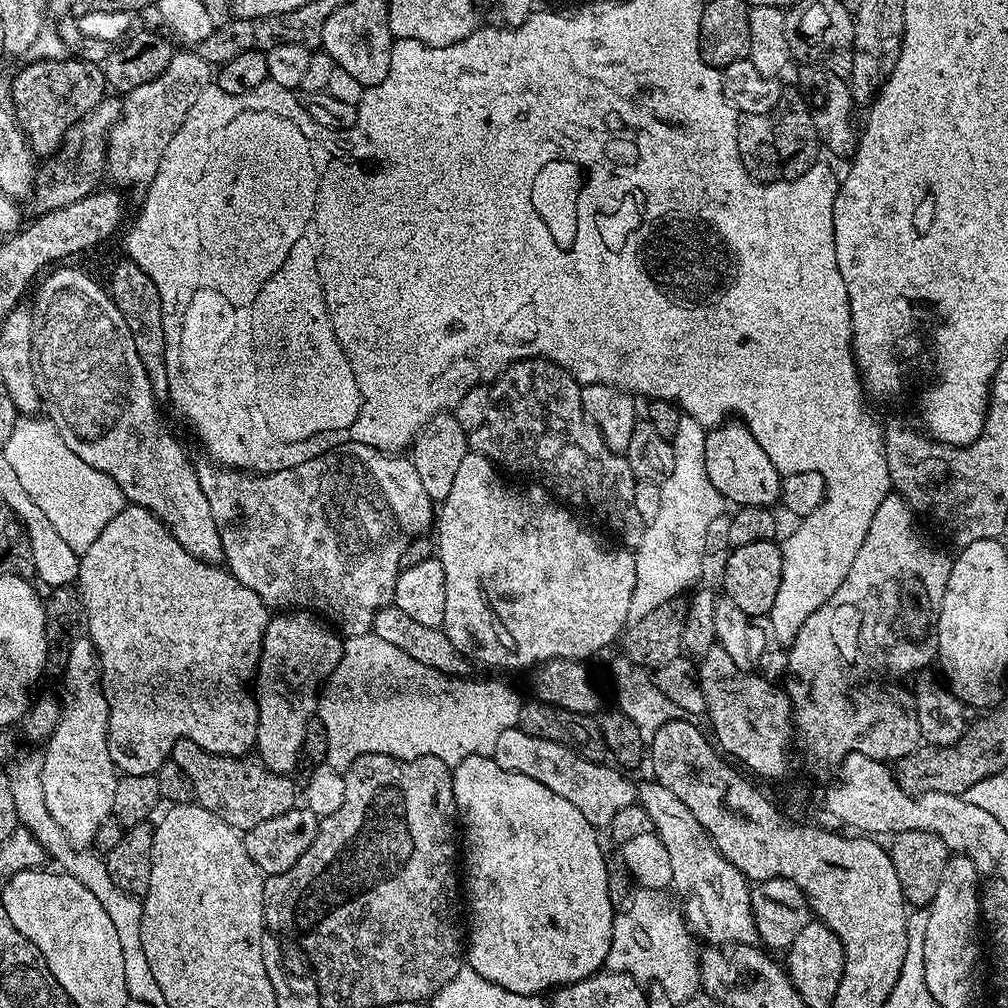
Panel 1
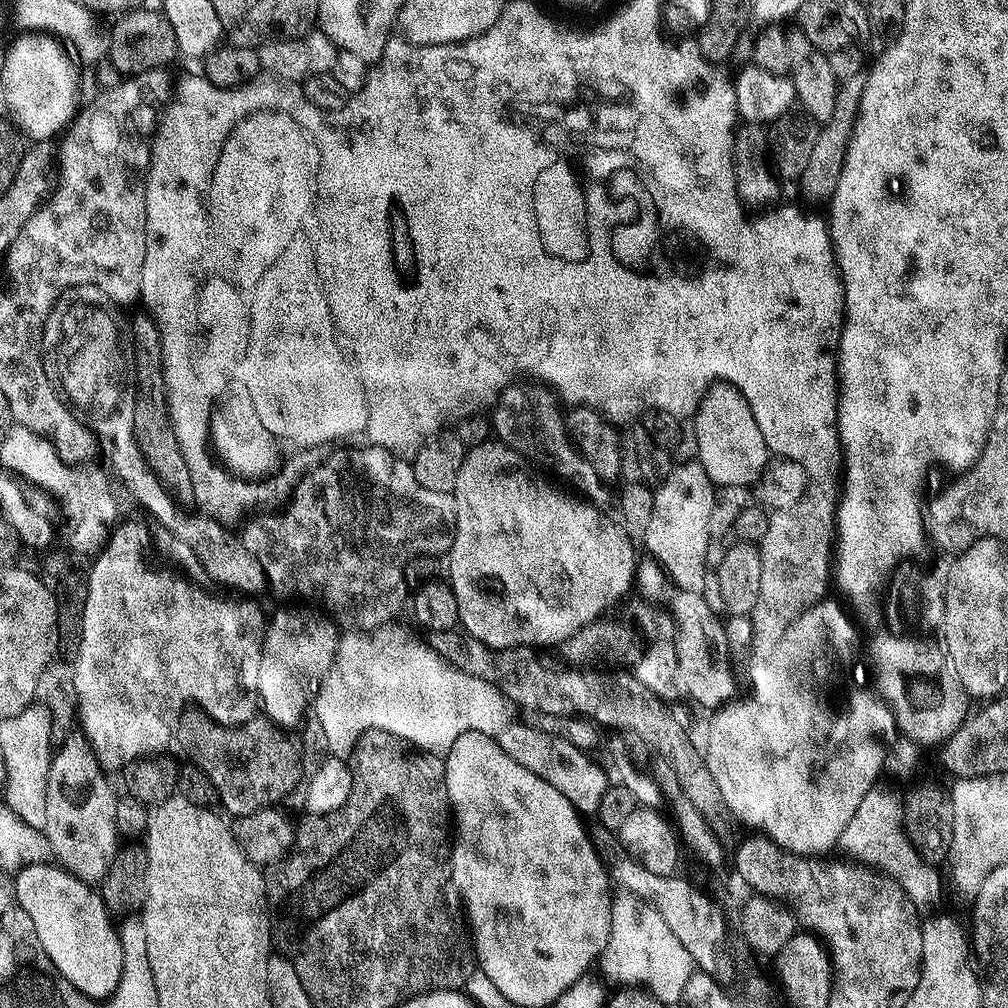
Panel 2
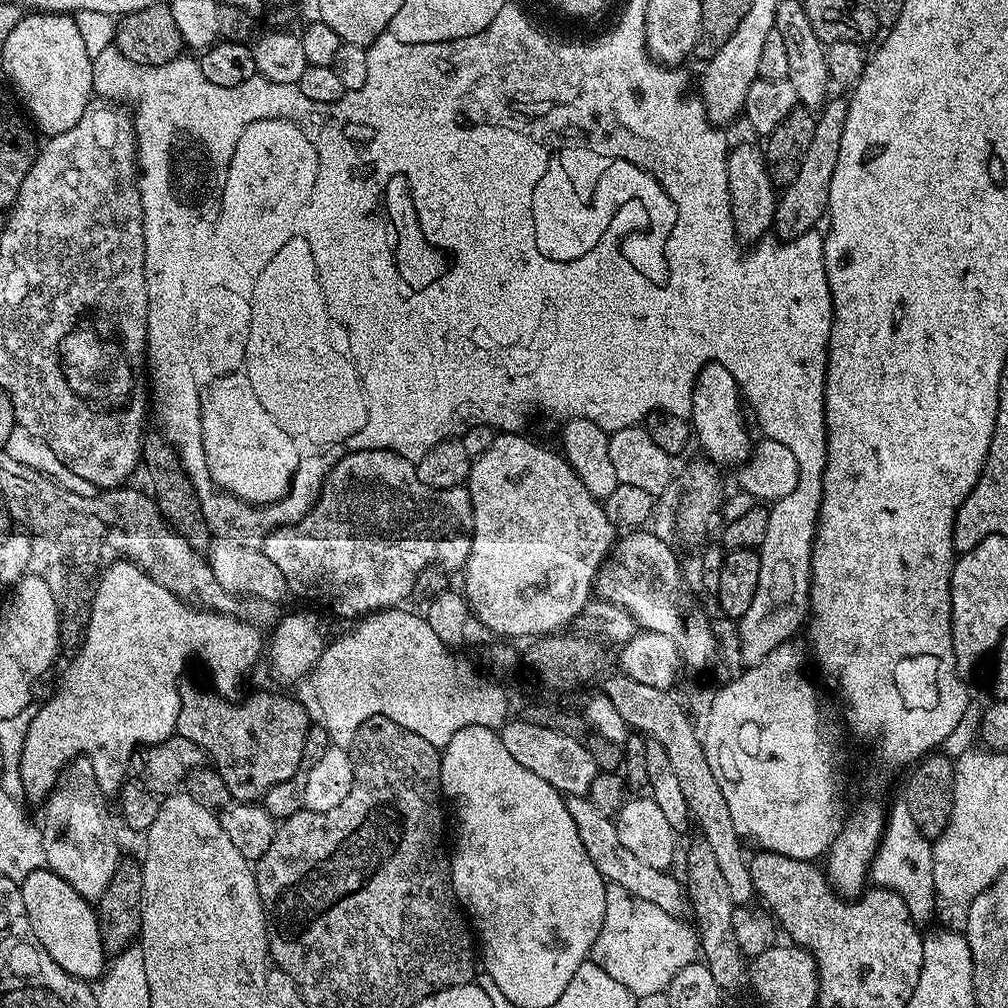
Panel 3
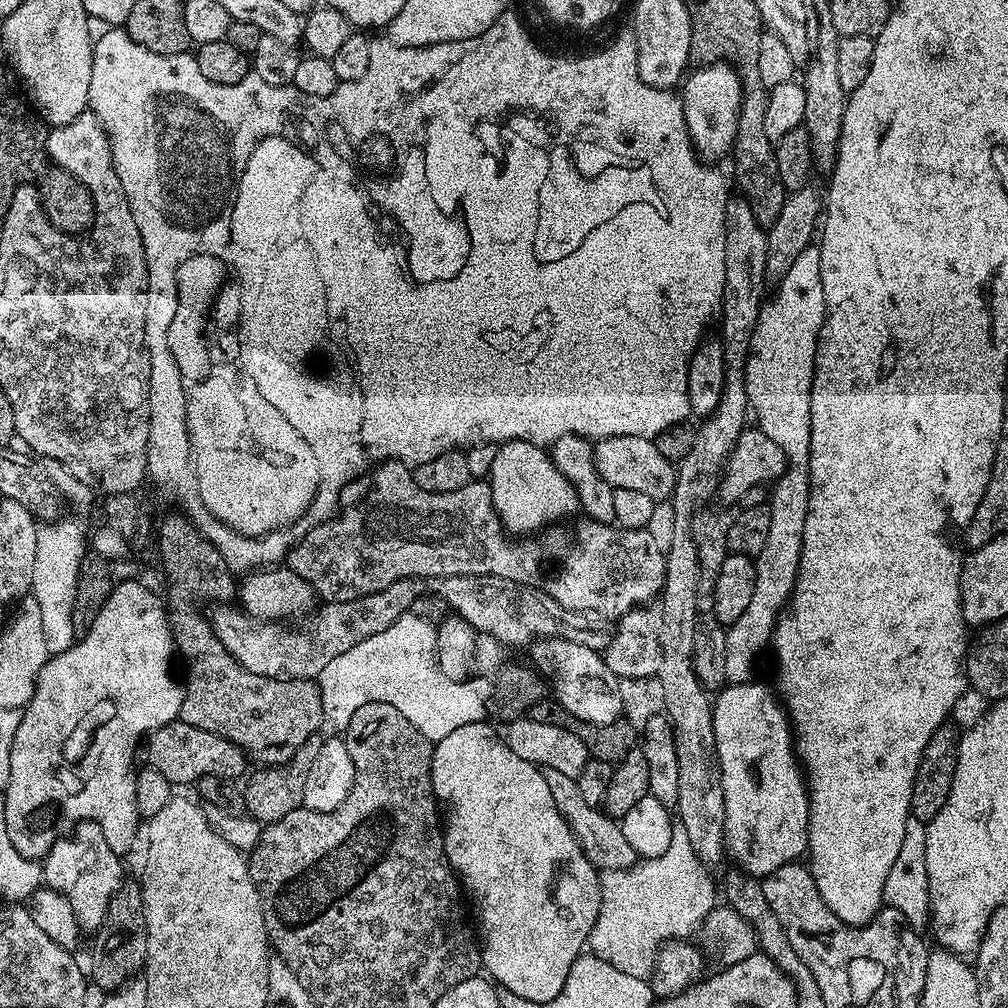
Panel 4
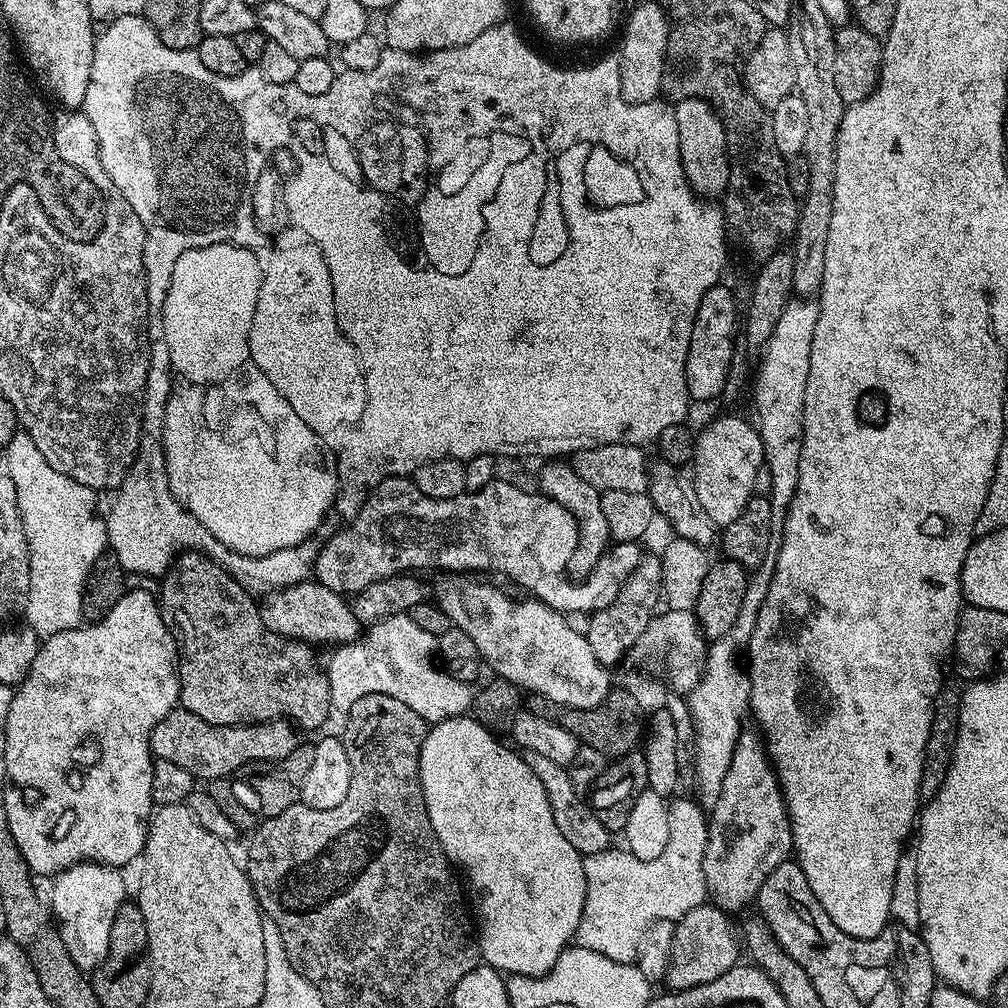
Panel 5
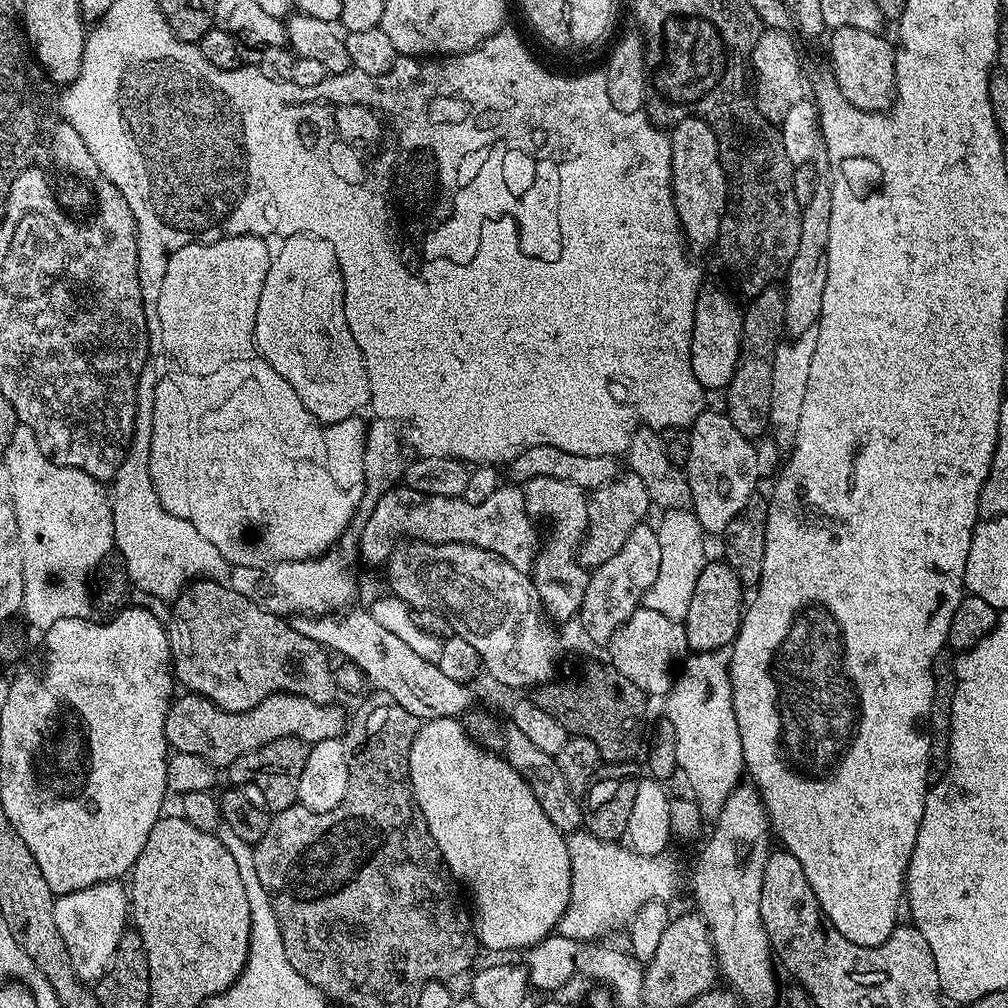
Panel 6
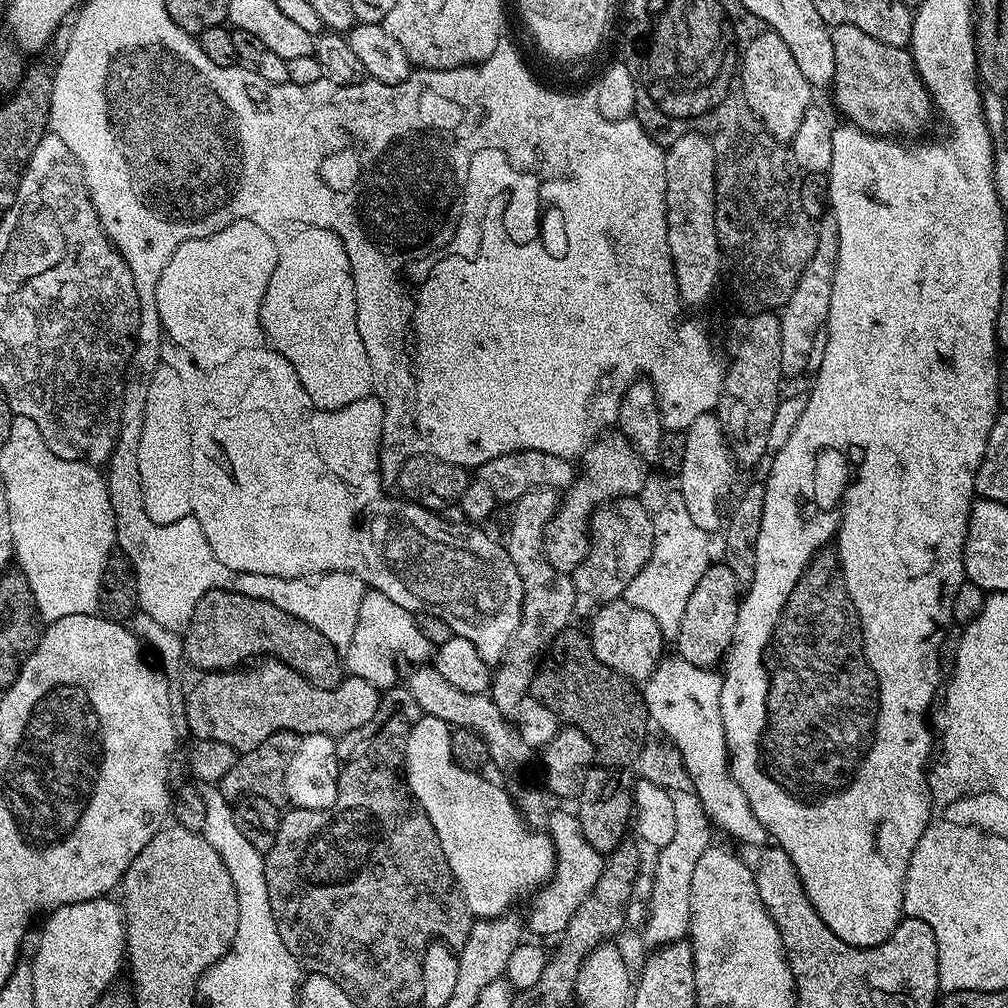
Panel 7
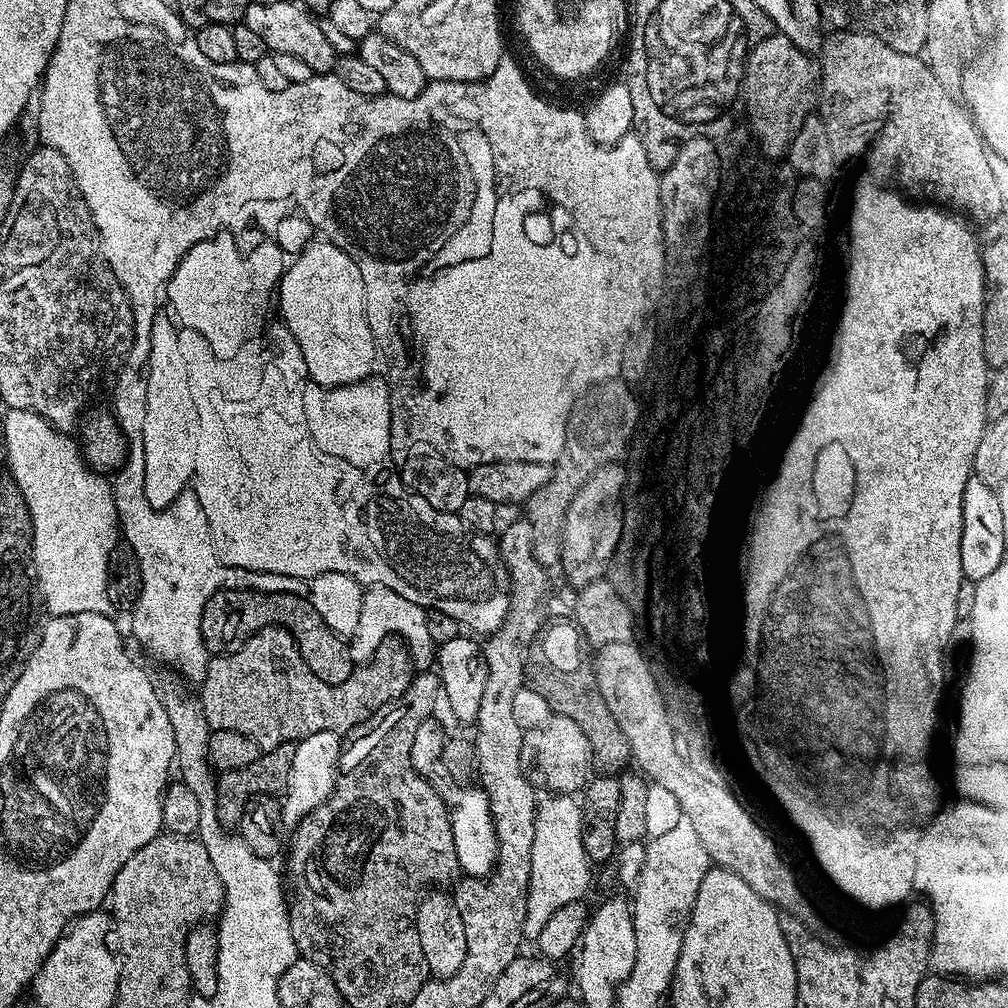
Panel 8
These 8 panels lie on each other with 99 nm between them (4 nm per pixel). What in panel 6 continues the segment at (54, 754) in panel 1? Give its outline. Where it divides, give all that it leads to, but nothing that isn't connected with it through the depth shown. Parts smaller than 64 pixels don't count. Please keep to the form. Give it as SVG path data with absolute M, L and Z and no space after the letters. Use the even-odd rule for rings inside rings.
M105 882L57 895L52 905L52 913L54 914L54 926L58 926L58 934L62 934L73 962L107 961L126 931L130 905L123 883L120 885L120 882Z

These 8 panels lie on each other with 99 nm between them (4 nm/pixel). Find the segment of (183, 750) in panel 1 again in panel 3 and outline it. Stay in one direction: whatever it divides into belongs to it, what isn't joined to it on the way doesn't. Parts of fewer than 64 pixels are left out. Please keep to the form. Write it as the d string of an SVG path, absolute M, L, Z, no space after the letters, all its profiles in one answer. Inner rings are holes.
M188 688L184 693L181 691L178 696L178 707L176 708L176 727L174 729L175 735L181 736L182 738L190 738L190 742L194 742L194 746L198 746L205 754L205 757L210 761L211 767L216 769L216 773L220 775L222 778L222 782L226 782L226 790L230 790L230 794L232 795L233 801L236 802L256 802L259 801L262 797L265 796L266 793L269 792L271 788L274 786L278 786L278 782L286 782L286 778L290 778L293 774L298 770L298 762L302 762L302 742L306 742L306 734L308 733L308 729L310 727L310 719L308 720L308 712L303 708L302 705L299 704L296 700L291 700L288 696L279 696L276 692L256 692L253 696L248 696L244 701L241 702L240 705L232 704L236 702L229 702L225 697L217 694L215 691L209 690L209 692L203 692L200 688Z

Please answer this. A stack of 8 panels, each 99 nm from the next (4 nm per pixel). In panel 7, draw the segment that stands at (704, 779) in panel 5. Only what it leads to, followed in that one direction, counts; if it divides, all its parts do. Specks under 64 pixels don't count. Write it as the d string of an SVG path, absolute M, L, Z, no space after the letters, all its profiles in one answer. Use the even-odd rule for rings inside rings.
M672 654L661 659L660 665L654 670L654 674L642 684L644 705L648 708L648 714L653 725L656 724L661 733L670 743L681 752L682 762L693 783L693 792L702 802L704 812L713 825L719 826L726 832L730 832L736 839L744 844L760 850L769 843L770 837L762 822L754 818L750 810L750 802L746 794L742 794L742 786L732 777L732 766L726 746L726 730L722 726L722 676L719 671L694 666L686 662L682 657Z

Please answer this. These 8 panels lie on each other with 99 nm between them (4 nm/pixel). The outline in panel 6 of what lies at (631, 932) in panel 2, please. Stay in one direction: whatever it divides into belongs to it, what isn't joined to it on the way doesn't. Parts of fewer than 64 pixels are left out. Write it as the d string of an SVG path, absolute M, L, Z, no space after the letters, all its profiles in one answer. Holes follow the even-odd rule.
M586 830L567 833L568 854L570 856L570 902L562 914L558 925L559 935L583 942L596 942L600 936L627 929L628 923L643 904L651 900L671 901L676 887L680 884L680 868L671 860L671 855L643 856L633 852L631 847L620 842L603 840Z

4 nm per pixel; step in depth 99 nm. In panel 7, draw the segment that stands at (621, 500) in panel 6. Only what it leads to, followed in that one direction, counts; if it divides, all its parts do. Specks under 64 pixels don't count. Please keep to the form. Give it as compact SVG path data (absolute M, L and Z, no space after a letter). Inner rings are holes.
M621 434L612 435L601 436L583 452L584 468L582 464L576 479L563 493L556 515L544 529L544 553L554 570L569 574L575 572L577 566L588 557L593 512L622 496L639 497L648 480L648 472L644 469L645 461L632 448L627 437Z

